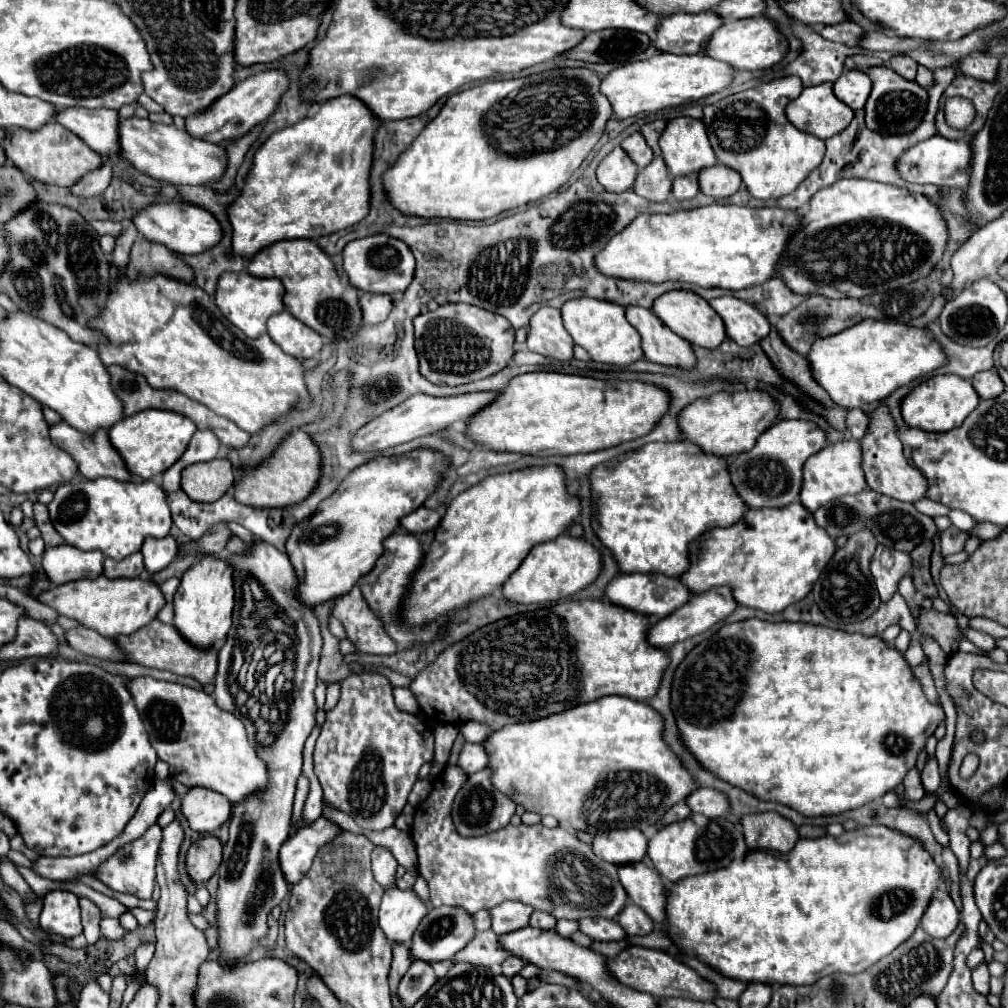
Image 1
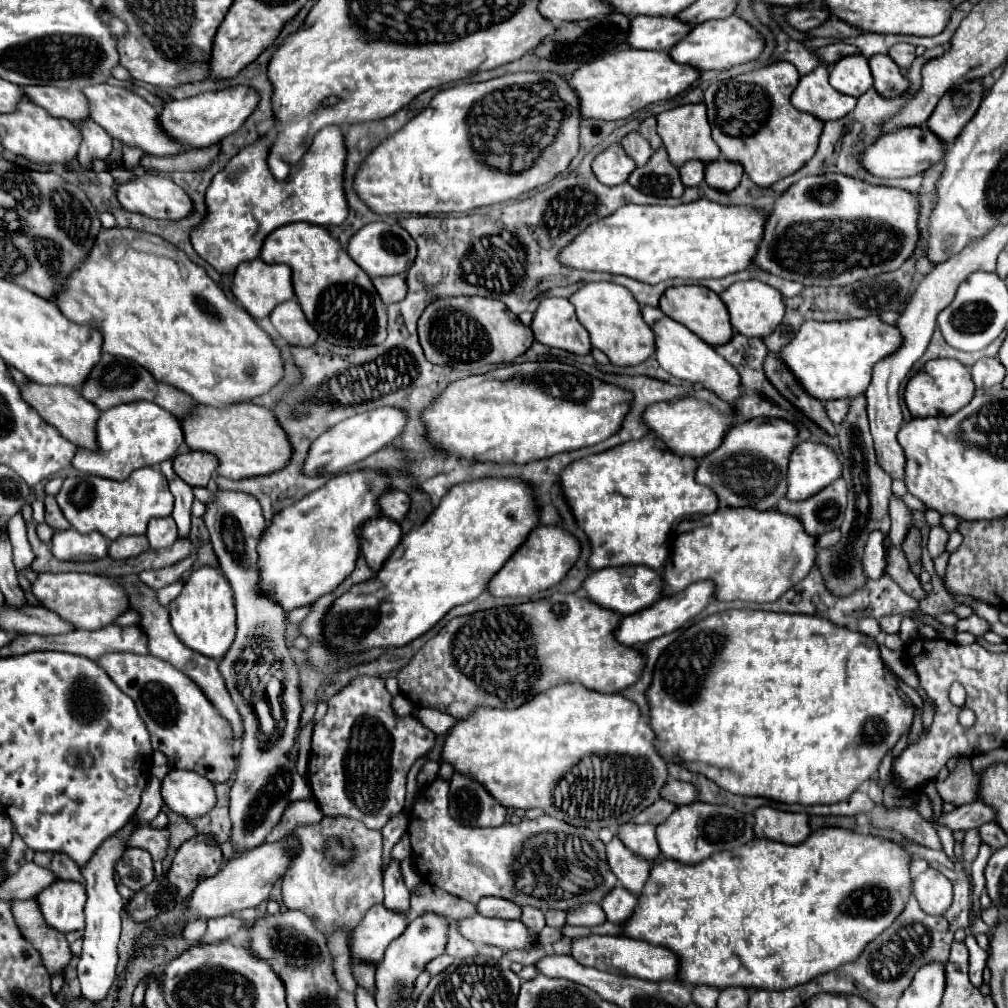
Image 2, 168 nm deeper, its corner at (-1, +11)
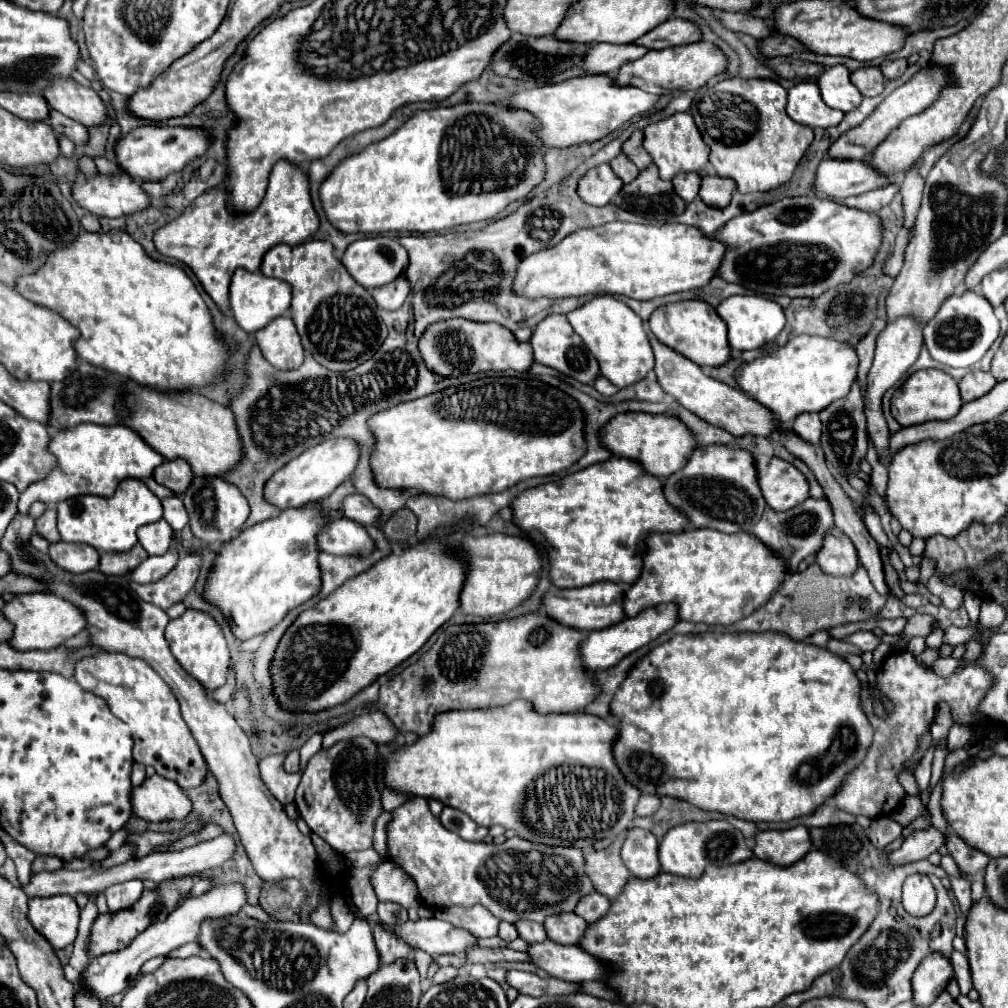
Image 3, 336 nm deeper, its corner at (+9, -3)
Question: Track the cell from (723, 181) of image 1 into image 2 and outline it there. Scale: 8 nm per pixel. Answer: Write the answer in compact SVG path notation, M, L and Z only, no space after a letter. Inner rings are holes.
M718 158L710 164L706 164L706 184L710 188L722 190L722 192L732 192L742 178L742 164L740 162L730 162L726 158Z

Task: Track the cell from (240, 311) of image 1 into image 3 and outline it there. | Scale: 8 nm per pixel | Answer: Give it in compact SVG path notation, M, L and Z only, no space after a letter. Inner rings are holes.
M238 268L231 278L230 311L238 326L248 334L254 334L276 316L282 316L284 312L288 312L290 300L292 300L292 286L278 278L268 278L260 272L248 272L244 268Z

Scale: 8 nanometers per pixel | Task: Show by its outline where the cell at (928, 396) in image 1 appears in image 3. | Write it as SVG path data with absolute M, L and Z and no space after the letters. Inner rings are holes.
M918 370L894 392L892 416L900 426L914 426L928 420L948 420L956 416L962 406L958 382L942 370Z

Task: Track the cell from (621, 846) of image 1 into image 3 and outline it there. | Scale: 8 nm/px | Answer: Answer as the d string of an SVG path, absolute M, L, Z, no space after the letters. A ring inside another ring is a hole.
M630 828L628 830L626 840L622 844L622 860L636 878L652 878L660 872L660 862L658 862L656 852L658 852L658 840L650 830L644 830L644 828Z

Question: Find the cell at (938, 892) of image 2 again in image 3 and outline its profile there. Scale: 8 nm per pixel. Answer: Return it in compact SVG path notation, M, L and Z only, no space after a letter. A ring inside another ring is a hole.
M924 874L908 876L902 886L902 904L914 916L926 916L928 912L932 912L936 904L936 890L930 878Z

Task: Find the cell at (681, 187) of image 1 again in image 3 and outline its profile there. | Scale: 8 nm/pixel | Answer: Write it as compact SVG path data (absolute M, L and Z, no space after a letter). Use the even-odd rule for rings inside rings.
M682 172L682 174L674 176L672 184L676 188L676 194L684 202L692 202L700 190L700 176L696 172Z

